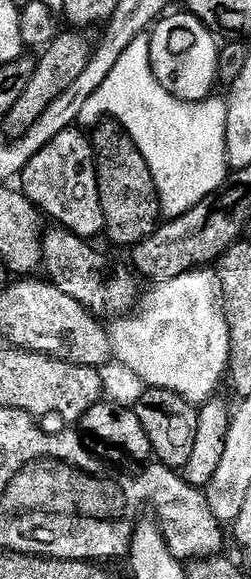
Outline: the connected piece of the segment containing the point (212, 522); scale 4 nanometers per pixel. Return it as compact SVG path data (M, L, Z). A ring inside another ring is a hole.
M156 461L146 464L145 472L123 489L131 505L150 503L157 510L156 522L161 528L173 556L182 561L209 559L225 551L225 531L208 504L206 492L192 487L183 474Z

